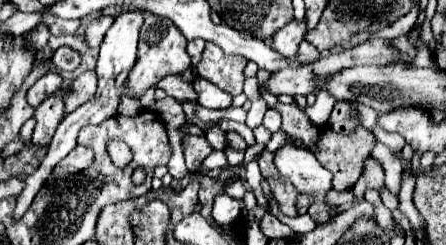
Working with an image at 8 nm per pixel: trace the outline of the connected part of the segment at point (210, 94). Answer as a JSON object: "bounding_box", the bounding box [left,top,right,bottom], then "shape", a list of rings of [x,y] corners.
{"bounding_box":[193,77,233,109],"shape":[[[197,77],[193,81],[193,87],[197,91],[197,103],[207,107],[207,109],[229,109],[233,97],[229,93],[225,93],[223,89],[215,87],[213,83]]]}

